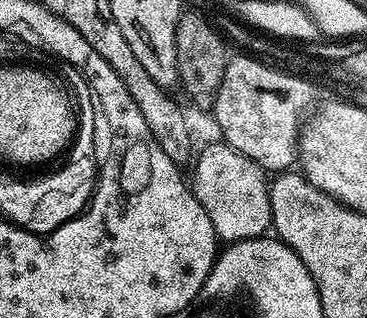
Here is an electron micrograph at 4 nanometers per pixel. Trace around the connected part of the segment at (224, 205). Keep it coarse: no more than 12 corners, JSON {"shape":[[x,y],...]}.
{"shape":[[224,141],[198,155],[192,190],[219,240],[271,230],[270,183]]}

